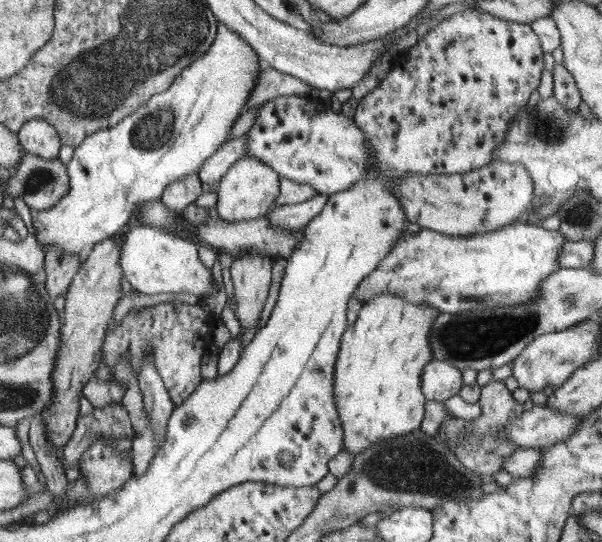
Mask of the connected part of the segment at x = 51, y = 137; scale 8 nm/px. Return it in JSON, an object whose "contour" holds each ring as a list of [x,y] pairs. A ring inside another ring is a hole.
{"contour":[[[42,117],[28,120],[18,131],[19,143],[26,154],[57,161],[61,139],[58,130]]]}

